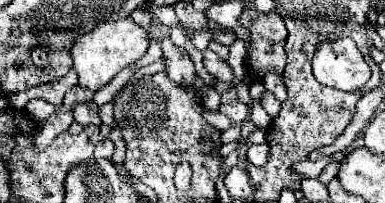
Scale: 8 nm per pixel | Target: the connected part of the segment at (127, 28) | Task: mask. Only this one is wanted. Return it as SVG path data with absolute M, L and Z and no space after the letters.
M130 16L114 22L100 22L92 32L78 36L70 50L74 68L80 78L80 86L94 92L104 88L120 70L140 60L146 54L148 44L150 44L148 32L142 26L138 26Z

